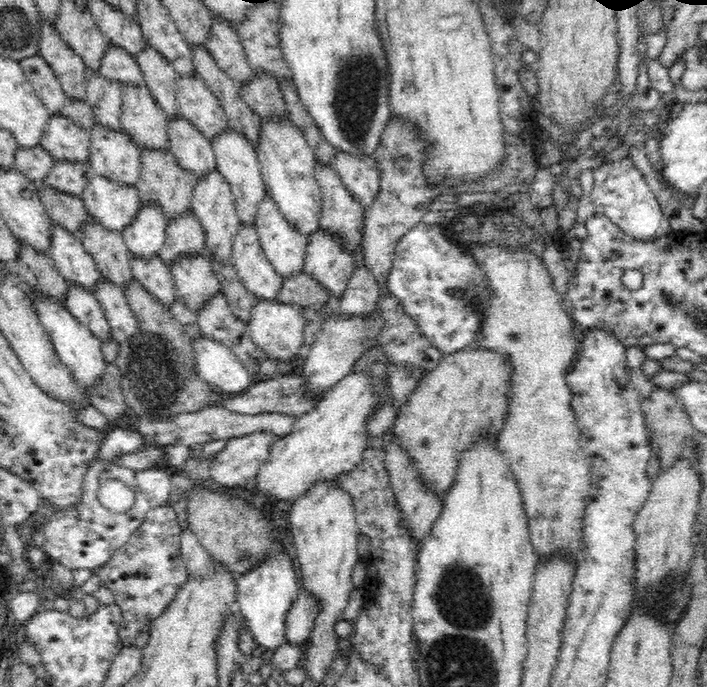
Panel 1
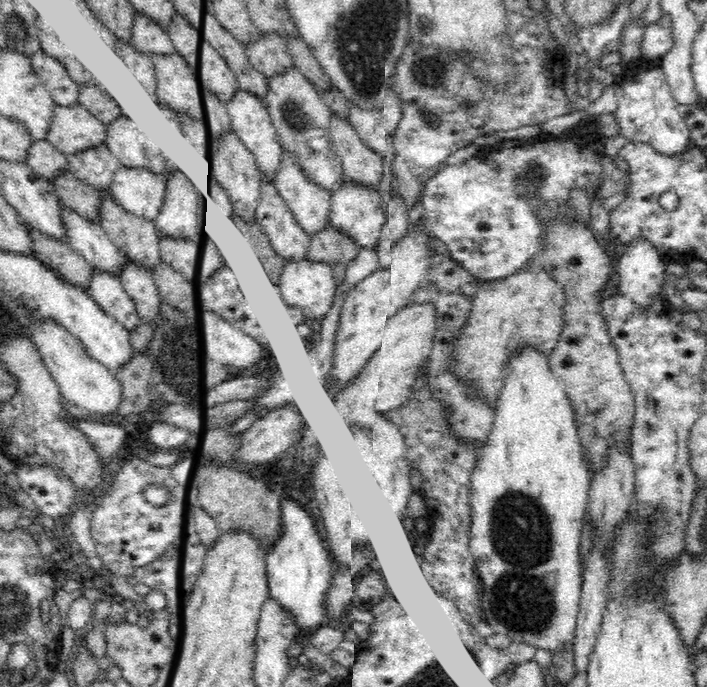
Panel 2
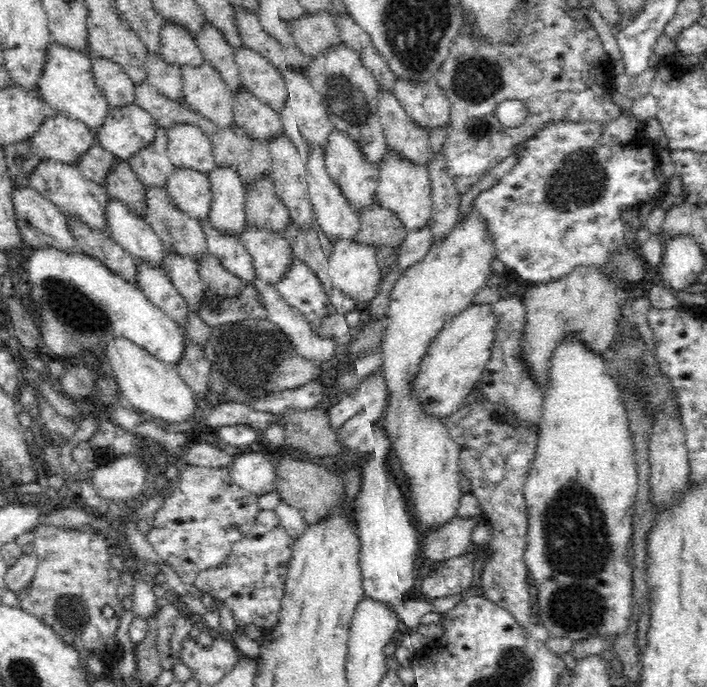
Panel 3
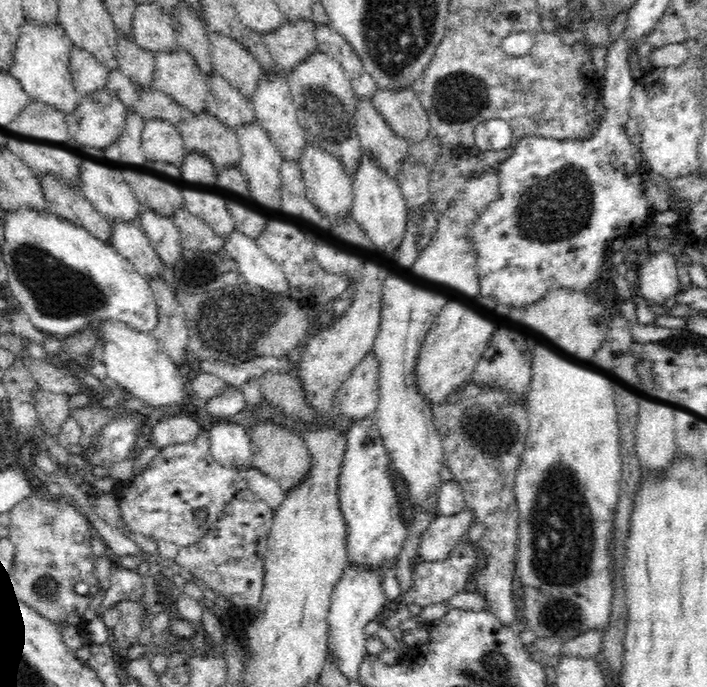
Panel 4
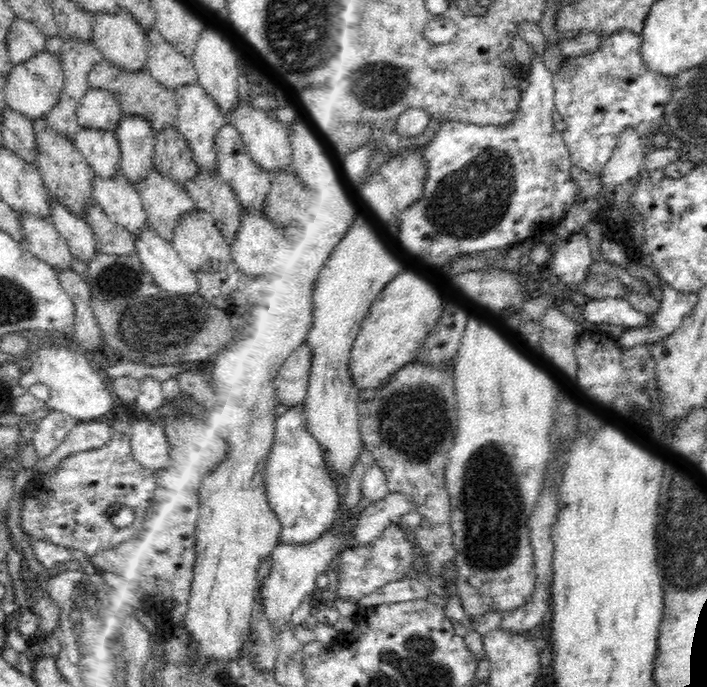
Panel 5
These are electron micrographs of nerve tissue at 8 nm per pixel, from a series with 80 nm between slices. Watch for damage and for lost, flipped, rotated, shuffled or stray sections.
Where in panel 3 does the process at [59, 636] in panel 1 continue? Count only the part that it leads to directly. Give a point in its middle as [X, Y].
[210, 666]

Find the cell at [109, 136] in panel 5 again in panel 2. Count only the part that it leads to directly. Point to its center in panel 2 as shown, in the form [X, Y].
[137, 190]

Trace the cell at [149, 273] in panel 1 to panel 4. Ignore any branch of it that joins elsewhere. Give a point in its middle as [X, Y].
[209, 204]

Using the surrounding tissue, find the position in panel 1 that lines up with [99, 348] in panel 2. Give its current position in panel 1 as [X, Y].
[68, 346]

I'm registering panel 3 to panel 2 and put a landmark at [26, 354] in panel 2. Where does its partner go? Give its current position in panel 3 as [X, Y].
[92, 360]

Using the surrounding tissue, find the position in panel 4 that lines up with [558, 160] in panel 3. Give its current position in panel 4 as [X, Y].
[538, 186]

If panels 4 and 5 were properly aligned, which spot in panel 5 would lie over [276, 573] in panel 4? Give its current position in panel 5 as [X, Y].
[200, 564]

